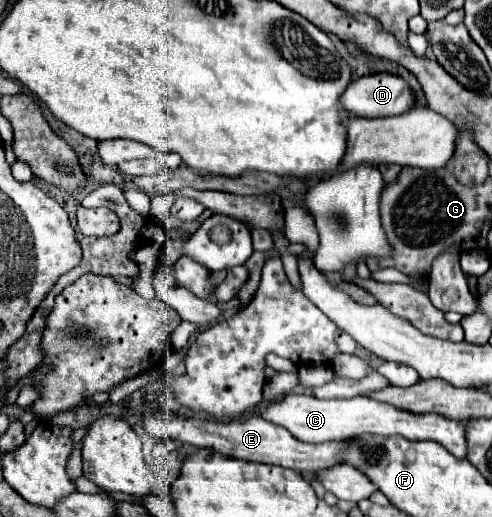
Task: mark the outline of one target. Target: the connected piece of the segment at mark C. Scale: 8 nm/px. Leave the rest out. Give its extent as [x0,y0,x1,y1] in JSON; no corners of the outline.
[259,394,467,458]

